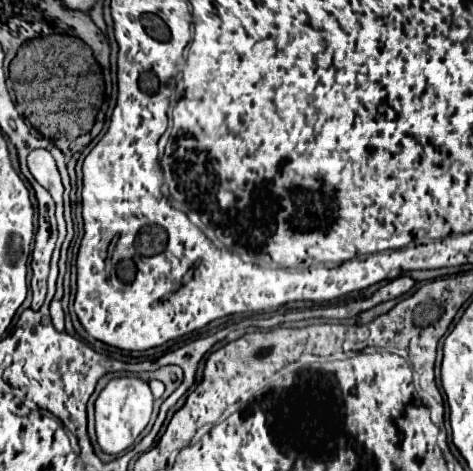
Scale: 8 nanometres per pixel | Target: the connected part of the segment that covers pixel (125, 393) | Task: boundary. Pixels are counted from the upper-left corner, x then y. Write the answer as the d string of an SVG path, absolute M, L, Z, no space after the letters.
M134 376L114 378L106 384L106 388L96 398L96 436L102 452L120 454L130 448L140 432L146 428L152 414L152 392L150 386Z

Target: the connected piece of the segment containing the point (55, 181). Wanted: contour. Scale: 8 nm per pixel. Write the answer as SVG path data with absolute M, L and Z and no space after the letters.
M44 148L32 150L28 154L28 170L36 178L36 182L52 194L52 198L56 202L56 220L58 220L58 230L60 230L60 198L62 198L64 188L62 188L60 174L58 174L52 154Z

